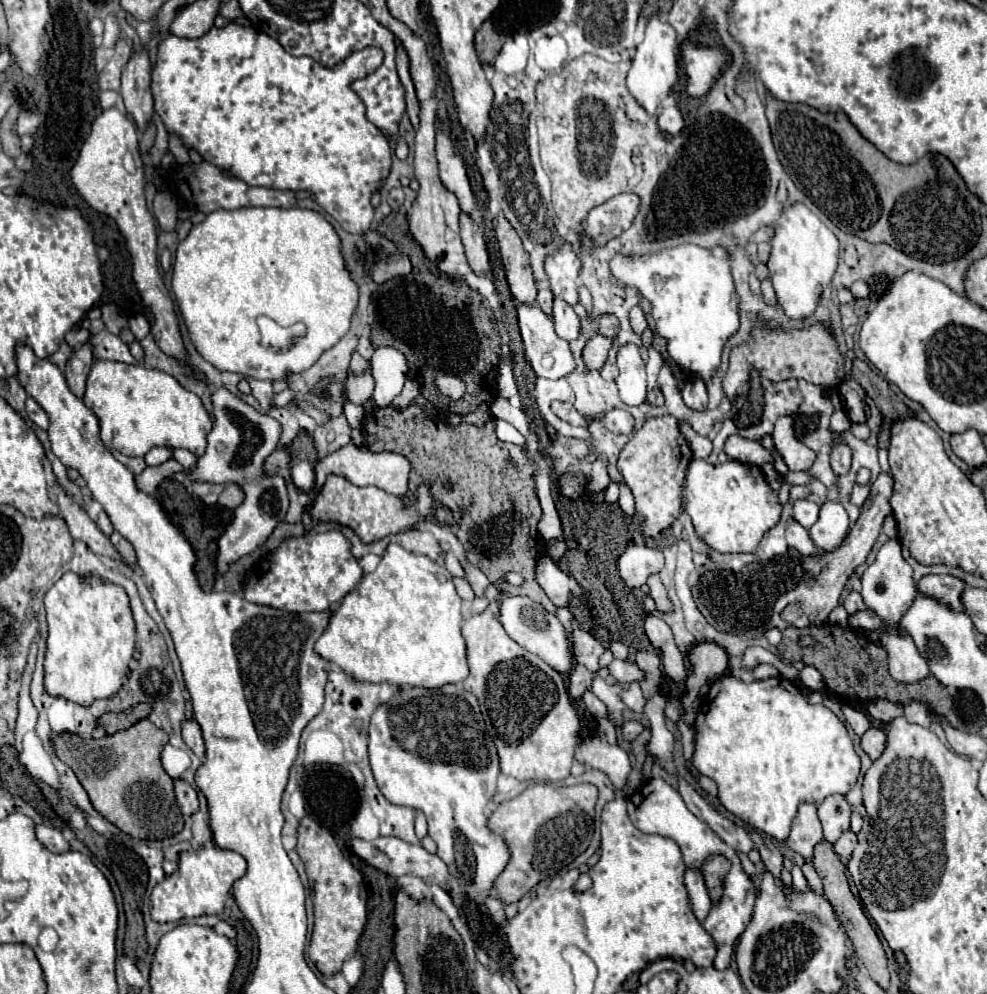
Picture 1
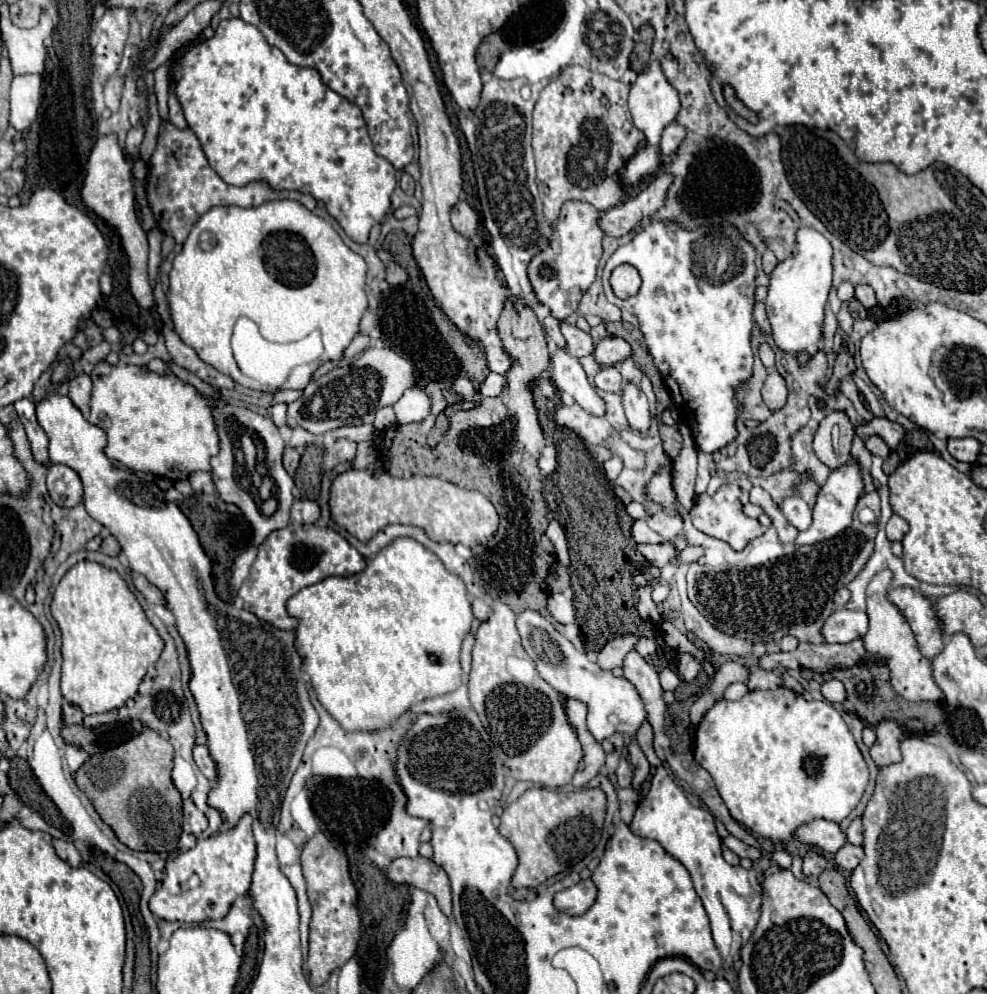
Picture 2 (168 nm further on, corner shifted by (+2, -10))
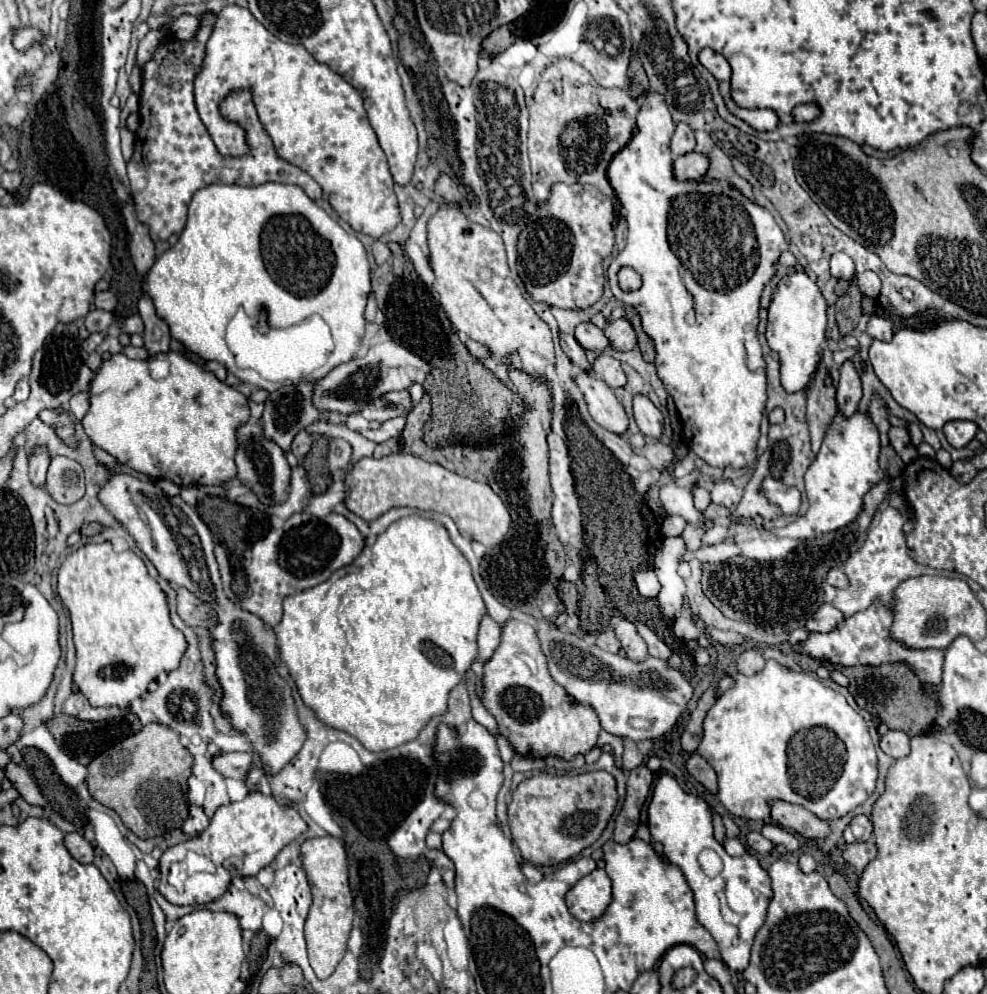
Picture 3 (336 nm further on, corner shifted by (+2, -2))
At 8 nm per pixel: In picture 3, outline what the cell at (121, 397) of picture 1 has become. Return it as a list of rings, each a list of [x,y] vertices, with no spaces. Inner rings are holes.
[[[159,353],[149,360],[131,360],[125,354],[113,354],[93,376],[89,396],[91,408],[81,420],[83,430],[97,448],[113,454],[121,464],[151,478],[171,480],[177,486],[219,486],[235,478],[235,428],[249,420],[247,398],[183,354]]]

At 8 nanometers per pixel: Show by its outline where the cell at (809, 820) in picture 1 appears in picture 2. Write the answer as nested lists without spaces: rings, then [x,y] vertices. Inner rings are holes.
[[[809,852],[803,858],[803,874],[805,876],[819,876],[827,866],[827,860],[823,856],[819,856],[817,852]]]

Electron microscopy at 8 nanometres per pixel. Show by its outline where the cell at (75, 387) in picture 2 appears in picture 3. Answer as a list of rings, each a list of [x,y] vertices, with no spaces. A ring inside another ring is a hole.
[[[79,392],[71,398],[71,414],[77,418],[77,422],[81,422],[81,418],[87,414],[87,408],[89,408],[89,392]]]

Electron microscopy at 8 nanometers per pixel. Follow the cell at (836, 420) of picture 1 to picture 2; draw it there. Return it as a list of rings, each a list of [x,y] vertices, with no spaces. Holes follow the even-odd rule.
[[[843,410],[827,414],[813,438],[813,448],[817,458],[829,468],[839,468],[851,458],[851,440],[855,436],[855,426]]]

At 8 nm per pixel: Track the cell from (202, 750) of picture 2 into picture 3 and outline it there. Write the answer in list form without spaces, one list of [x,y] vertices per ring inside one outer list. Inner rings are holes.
[[[219,752],[211,756],[213,768],[223,774],[225,778],[243,780],[247,774],[247,768],[251,768],[253,756],[247,752]]]

